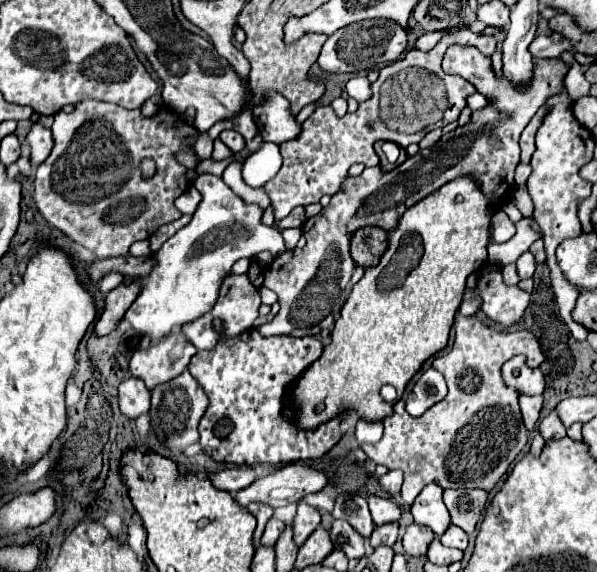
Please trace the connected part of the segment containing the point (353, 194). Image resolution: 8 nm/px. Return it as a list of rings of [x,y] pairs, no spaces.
[[[452,46],[444,56],[442,69],[446,74],[466,78],[476,92],[488,100],[488,106],[472,112],[464,126],[458,126],[450,134],[442,136],[432,148],[424,148],[410,156],[398,168],[384,172],[380,166],[374,166],[364,168],[358,178],[346,178],[346,184],[342,184],[340,192],[332,196],[330,204],[322,208],[318,216],[308,218],[302,226],[308,244],[304,248],[286,250],[264,270],[264,286],[278,294],[280,304],[276,318],[260,326],[264,336],[318,336],[324,328],[330,328],[338,320],[340,310],[350,294],[350,278],[356,270],[350,256],[350,240],[356,230],[364,226],[380,226],[388,230],[394,228],[406,208],[462,174],[474,174],[490,198],[494,210],[500,210],[508,204],[516,188],[514,170],[520,162],[520,134],[548,98],[564,92],[564,78],[570,70],[570,64],[562,58],[534,60],[532,78],[526,86],[520,86],[506,78],[496,78],[492,60],[480,50]]]

